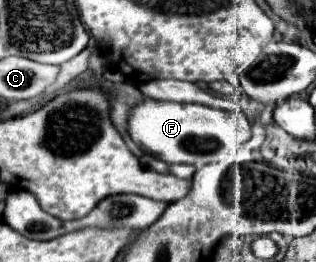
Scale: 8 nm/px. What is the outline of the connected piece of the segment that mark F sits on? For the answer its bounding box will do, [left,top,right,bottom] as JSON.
[128,99,250,167]

